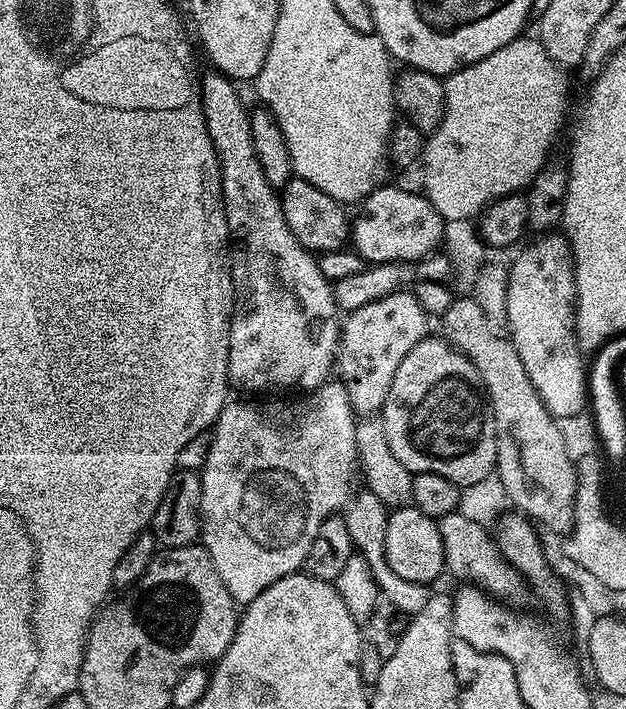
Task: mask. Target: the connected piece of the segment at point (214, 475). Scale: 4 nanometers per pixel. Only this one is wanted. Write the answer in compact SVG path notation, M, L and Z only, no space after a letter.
M329 382L313 392L301 395L300 400L288 400L292 398L276 398L272 408L263 412L256 404L247 404L247 399L236 398L225 403L220 417L216 419L210 435L210 454L206 454L204 467L199 469L200 481L202 482L202 506L200 507L200 539L199 543L208 551L214 562L214 570L218 570L218 578L222 578L222 586L230 590L230 598L236 600L237 605L249 604L262 590L266 590L274 582L282 578L292 576L304 567L306 554L310 554L310 542L318 534L318 526L326 522L326 518L343 513L348 503L351 502L353 493L358 488L358 457L356 455L356 426L358 417L352 411L350 394L339 382Z

